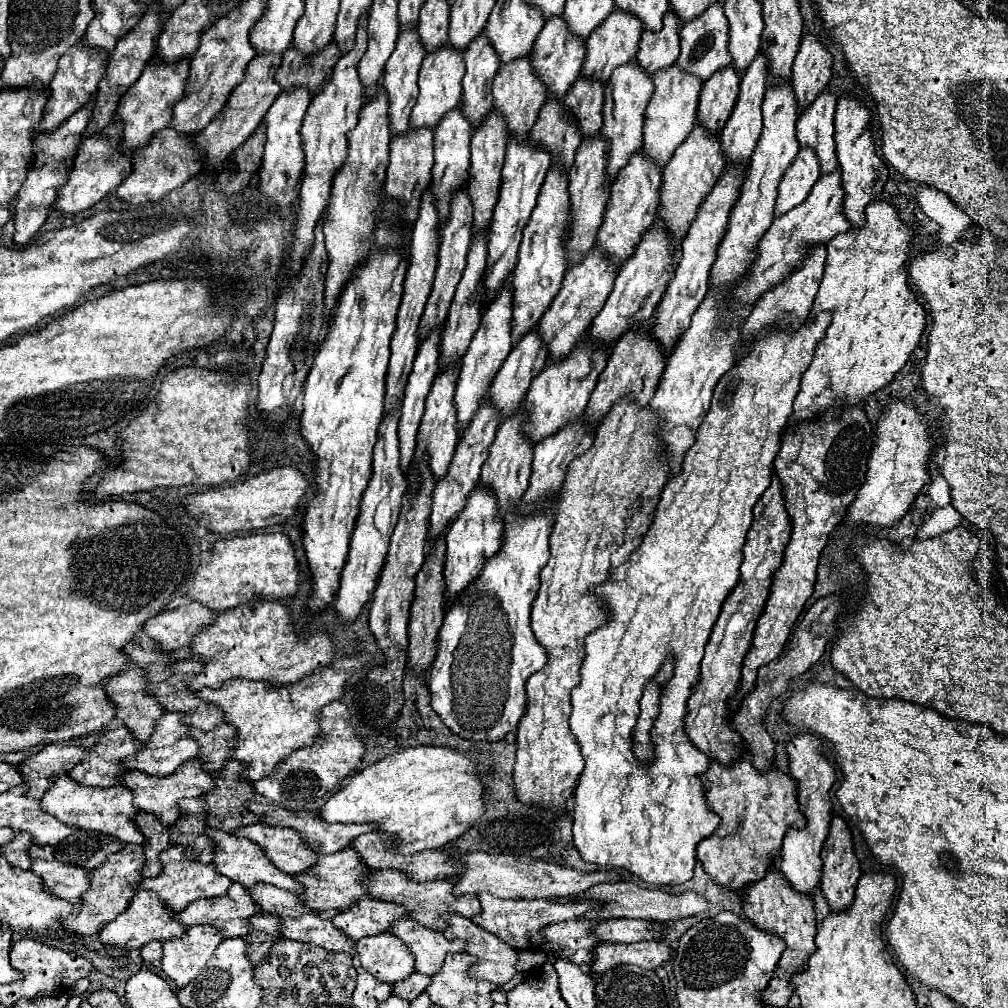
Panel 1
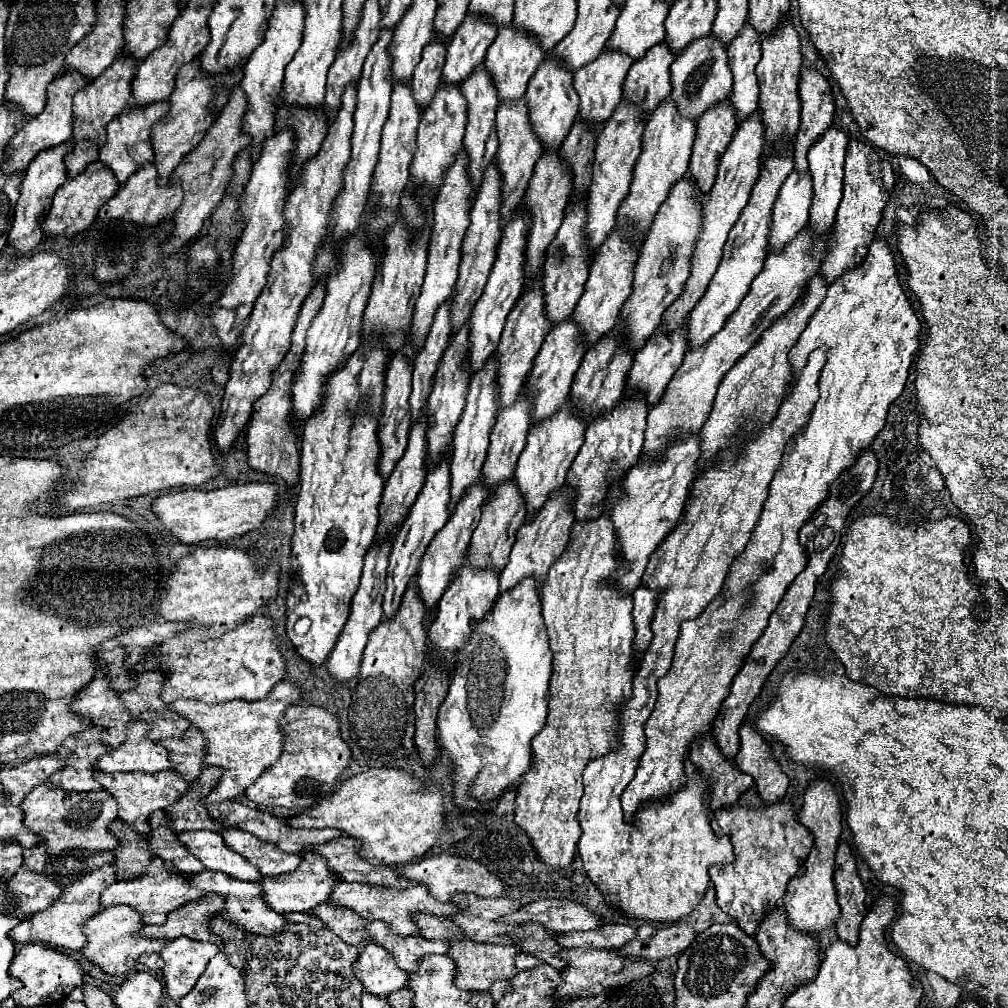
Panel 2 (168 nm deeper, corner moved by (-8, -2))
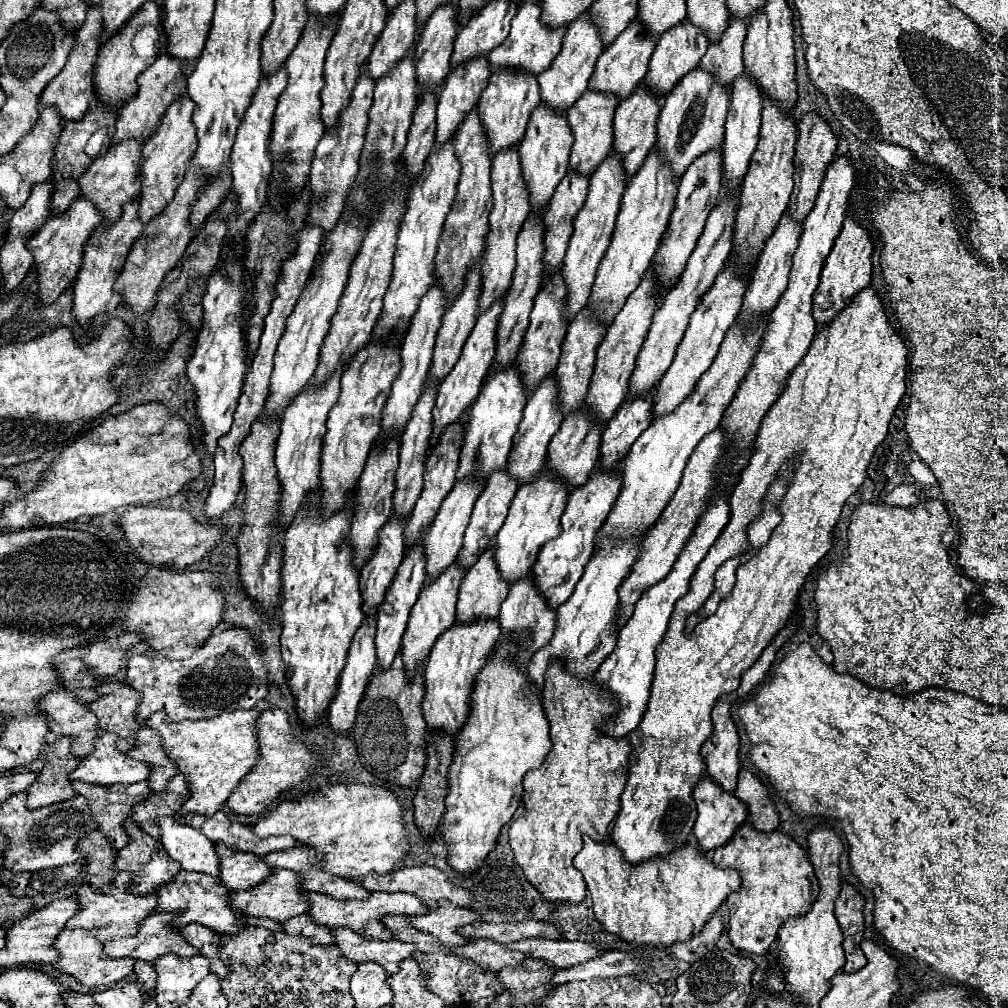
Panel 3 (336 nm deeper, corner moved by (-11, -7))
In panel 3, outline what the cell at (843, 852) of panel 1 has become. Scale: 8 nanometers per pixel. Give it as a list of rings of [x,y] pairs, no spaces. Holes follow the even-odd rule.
[[[844,883],[844,889],[840,889],[840,895],[836,899],[836,919],[844,933],[844,955],[846,955],[846,973],[854,973],[866,965],[866,957],[860,951],[860,941],[864,939],[864,897],[848,883]]]

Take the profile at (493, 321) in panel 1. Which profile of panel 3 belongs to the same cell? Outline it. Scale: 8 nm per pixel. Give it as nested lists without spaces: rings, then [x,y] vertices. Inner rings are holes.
[[[470,477],[466,481],[460,481],[452,487],[452,491],[448,493],[448,497],[442,501],[442,507],[434,519],[434,523],[430,525],[430,531],[428,535],[424,537],[424,559],[426,559],[426,579],[436,579],[440,575],[440,571],[444,571],[446,567],[450,567],[456,557],[458,557],[458,551],[462,547],[462,539],[464,539],[464,531],[468,527],[468,521],[470,521],[470,513],[472,513],[472,507],[478,499],[478,495],[482,493],[484,485]]]

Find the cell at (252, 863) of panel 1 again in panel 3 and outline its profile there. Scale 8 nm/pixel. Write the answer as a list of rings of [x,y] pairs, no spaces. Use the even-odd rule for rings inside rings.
[[[158,817],[156,825],[160,827],[160,843],[166,853],[178,861],[184,871],[218,875],[220,859],[214,851],[214,843],[206,835],[174,821],[174,817]]]

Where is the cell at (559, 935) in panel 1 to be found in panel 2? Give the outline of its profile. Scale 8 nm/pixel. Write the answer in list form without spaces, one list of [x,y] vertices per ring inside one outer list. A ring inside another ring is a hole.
[[[523,924],[521,930],[517,930],[517,942],[519,950],[533,954],[541,960],[545,960],[549,966],[557,970],[565,970],[567,962],[561,958],[561,946],[555,940],[553,930],[547,930],[539,924]]]

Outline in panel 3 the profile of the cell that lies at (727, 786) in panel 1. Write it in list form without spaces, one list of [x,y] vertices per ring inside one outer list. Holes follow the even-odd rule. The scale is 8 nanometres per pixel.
[[[744,823],[732,843],[714,849],[712,863],[730,867],[740,873],[742,887],[726,899],[728,905],[728,935],[738,951],[766,955],[774,943],[778,929],[792,917],[802,917],[818,895],[814,869],[806,859],[806,851],[788,835],[772,831],[760,833],[750,823]]]

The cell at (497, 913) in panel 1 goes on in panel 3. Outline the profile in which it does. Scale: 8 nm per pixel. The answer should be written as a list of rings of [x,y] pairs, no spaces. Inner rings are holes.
[[[440,903],[430,913],[408,917],[408,923],[414,925],[418,931],[430,933],[444,945],[462,947],[468,939],[464,939],[462,935],[456,935],[456,929],[462,925],[474,923],[478,919],[480,919],[480,915],[466,907],[454,907],[452,903]]]

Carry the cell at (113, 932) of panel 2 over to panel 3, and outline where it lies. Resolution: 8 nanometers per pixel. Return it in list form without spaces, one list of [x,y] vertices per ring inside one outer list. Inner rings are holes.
[[[62,929],[52,945],[58,951],[58,961],[52,965],[60,973],[72,975],[84,987],[106,987],[114,985],[120,979],[128,977],[134,969],[134,959],[104,959],[102,957],[102,943],[98,941],[96,931],[70,931]]]

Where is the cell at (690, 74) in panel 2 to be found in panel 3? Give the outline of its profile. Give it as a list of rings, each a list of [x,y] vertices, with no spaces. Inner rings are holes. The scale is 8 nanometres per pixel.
[[[700,67],[698,71],[684,75],[680,83],[670,91],[660,111],[660,119],[656,121],[658,141],[654,149],[660,151],[660,159],[672,167],[676,177],[682,177],[694,159],[722,145],[728,101],[730,95],[726,87],[720,85],[712,73],[704,73]]]

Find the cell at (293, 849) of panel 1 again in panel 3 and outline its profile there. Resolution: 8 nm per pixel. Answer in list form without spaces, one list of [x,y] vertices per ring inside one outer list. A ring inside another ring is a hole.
[[[216,843],[216,853],[220,857],[218,883],[224,885],[228,891],[254,887],[270,871],[268,867],[264,867],[264,863],[260,863],[260,857],[242,851],[228,851],[224,843]]]

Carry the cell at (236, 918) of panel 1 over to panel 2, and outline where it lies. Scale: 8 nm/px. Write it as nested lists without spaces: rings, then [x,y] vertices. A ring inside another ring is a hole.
[[[207,894],[201,900],[187,902],[181,910],[169,914],[167,922],[161,926],[145,926],[141,934],[147,938],[179,938],[187,936],[193,940],[209,940],[217,946],[223,946],[223,938],[211,932],[211,920],[223,910],[223,896],[221,894]]]

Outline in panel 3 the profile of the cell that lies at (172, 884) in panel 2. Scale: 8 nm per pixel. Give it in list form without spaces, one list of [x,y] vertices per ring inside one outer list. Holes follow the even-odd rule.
[[[116,875],[110,881],[110,887],[106,891],[92,891],[92,887],[84,887],[84,883],[74,885],[74,895],[78,897],[80,909],[66,923],[66,927],[68,929],[100,929],[102,931],[100,941],[134,935],[138,931],[140,921],[146,919],[154,911],[156,895],[138,897],[138,895],[132,895],[132,893],[124,893],[124,887],[128,885],[128,879],[132,879],[132,877],[130,875]]]

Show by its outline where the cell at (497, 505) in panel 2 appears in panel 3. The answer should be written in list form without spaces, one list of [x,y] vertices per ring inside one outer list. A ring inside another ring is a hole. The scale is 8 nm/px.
[[[494,547],[480,555],[478,563],[470,567],[460,585],[456,603],[456,621],[470,623],[472,619],[498,619],[500,605],[508,595],[508,583],[500,579],[494,563]]]

